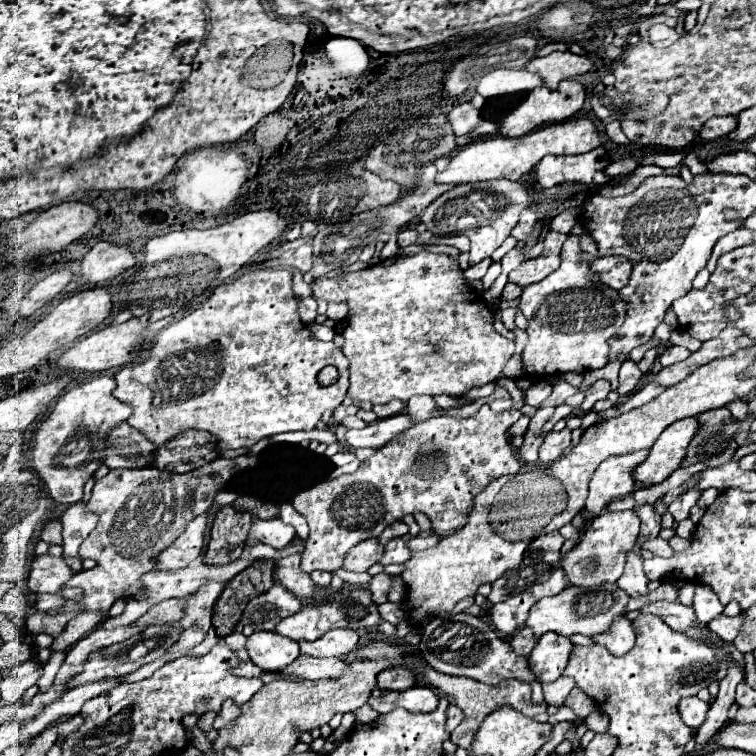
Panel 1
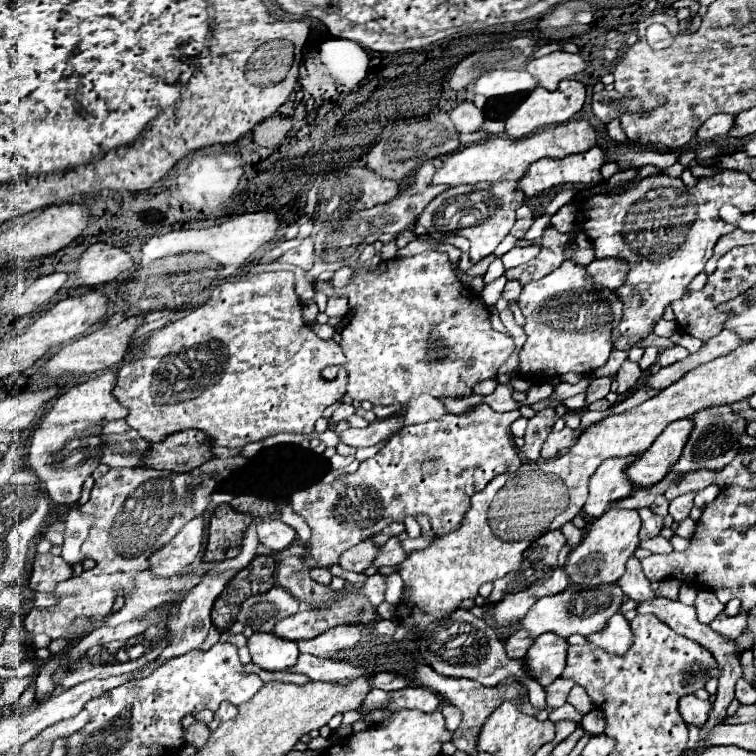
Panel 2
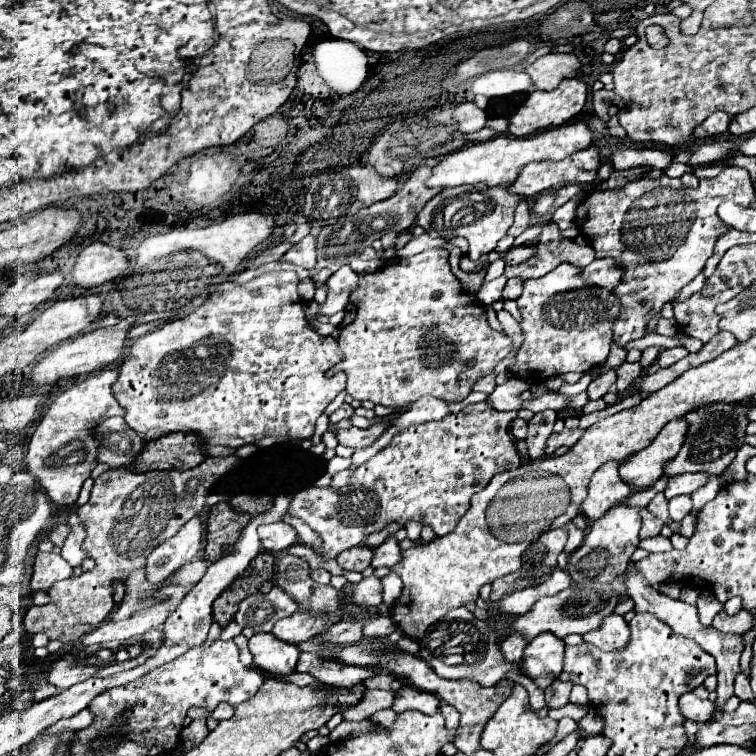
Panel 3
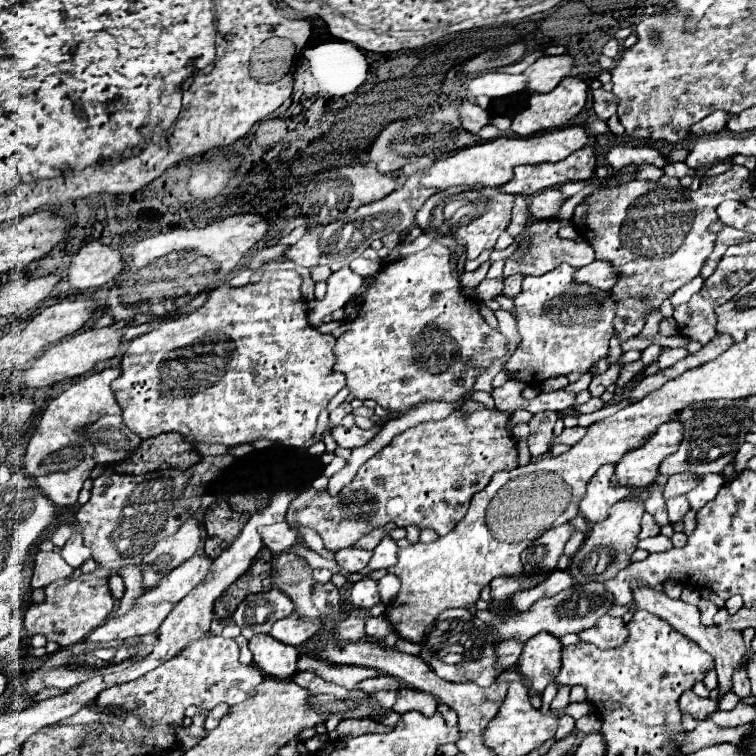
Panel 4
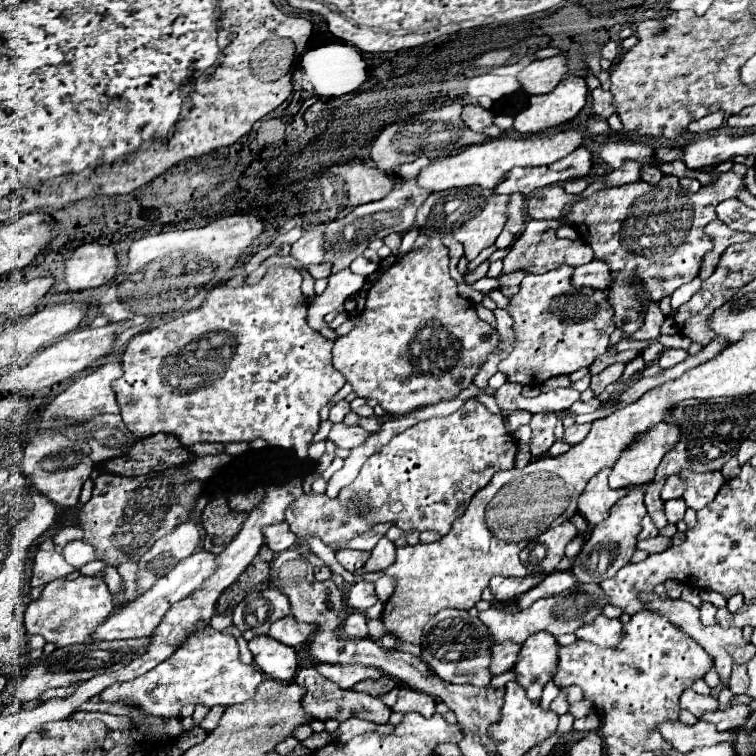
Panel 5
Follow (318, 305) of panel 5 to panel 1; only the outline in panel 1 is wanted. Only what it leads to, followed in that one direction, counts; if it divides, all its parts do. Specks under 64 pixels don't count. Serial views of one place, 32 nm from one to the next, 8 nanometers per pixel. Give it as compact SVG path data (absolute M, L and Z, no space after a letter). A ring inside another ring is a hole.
M328 304L328 309L326 311L326 316L330 320L344 320L346 316L349 315L349 309L346 304Z

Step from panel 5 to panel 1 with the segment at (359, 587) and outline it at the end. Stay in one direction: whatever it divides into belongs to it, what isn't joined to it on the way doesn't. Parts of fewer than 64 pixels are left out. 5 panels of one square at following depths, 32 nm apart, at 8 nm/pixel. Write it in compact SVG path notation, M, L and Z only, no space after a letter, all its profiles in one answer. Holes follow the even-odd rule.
M382 572L382 574L378 574L378 576L374 576L374 578L370 580L370 584L368 584L366 588L372 592L372 600L374 600L376 604L382 604L382 602L388 600L388 592L390 592L390 586L392 586L392 580L394 580L394 578L396 578L394 574Z

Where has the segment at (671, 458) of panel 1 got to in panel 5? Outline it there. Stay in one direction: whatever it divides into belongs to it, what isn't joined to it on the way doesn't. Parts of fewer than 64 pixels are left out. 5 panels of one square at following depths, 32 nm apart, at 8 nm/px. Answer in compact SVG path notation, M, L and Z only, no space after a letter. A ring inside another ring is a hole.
M658 424L644 432L630 448L624 450L610 474L610 488L644 486L654 480L660 460L676 448L680 440L678 424Z

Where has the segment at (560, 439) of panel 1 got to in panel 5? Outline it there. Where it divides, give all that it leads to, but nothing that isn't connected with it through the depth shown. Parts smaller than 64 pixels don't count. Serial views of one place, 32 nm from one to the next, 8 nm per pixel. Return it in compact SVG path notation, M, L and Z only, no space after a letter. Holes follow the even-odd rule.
M574 424L574 426L570 426L570 428L564 430L562 440L568 442L570 446L574 446L574 444L578 444L588 432L590 432L590 424L582 424L582 426L580 426L580 424Z

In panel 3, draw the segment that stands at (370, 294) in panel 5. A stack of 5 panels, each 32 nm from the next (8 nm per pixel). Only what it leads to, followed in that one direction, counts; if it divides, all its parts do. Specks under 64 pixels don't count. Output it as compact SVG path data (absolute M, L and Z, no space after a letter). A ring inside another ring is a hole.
M442 248L424 250L410 258L394 258L372 274L360 274L358 286L350 292L350 302L356 306L356 318L338 338L344 362L331 367L326 375L346 372L346 390L360 402L370 400L382 406L404 408L424 394L440 400L464 400L472 392L472 386L482 376L492 374L494 366L512 352L512 340L490 328L484 304L476 294L466 294L450 270L448 252Z

